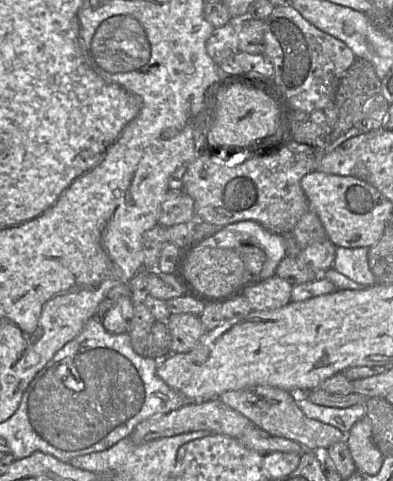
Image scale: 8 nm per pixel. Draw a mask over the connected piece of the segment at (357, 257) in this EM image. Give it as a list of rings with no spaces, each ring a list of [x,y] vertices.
[[[336,247],[333,268],[356,283],[373,286],[376,279],[369,267],[368,251],[367,247]]]

